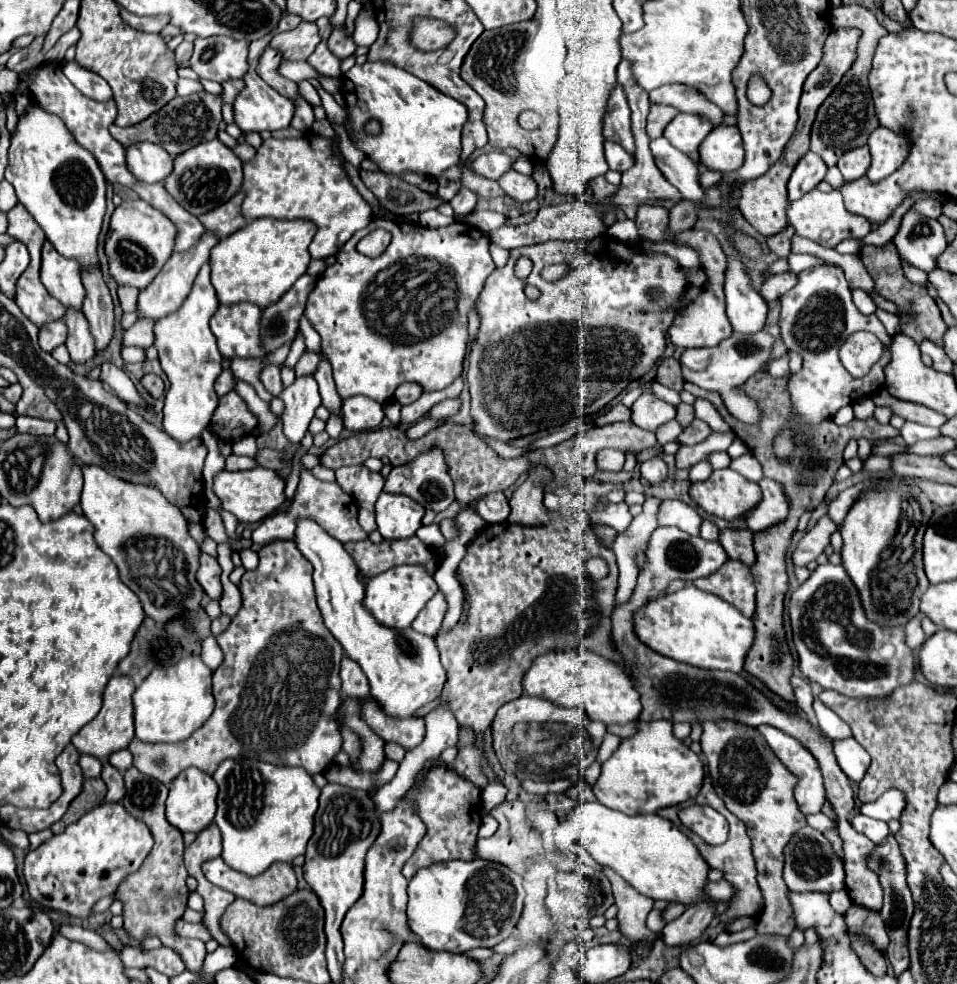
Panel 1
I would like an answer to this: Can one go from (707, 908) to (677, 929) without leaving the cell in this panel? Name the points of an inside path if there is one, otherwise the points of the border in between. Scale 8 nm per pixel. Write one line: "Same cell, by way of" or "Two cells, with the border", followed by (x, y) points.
Same cell, by way of (696, 921)

